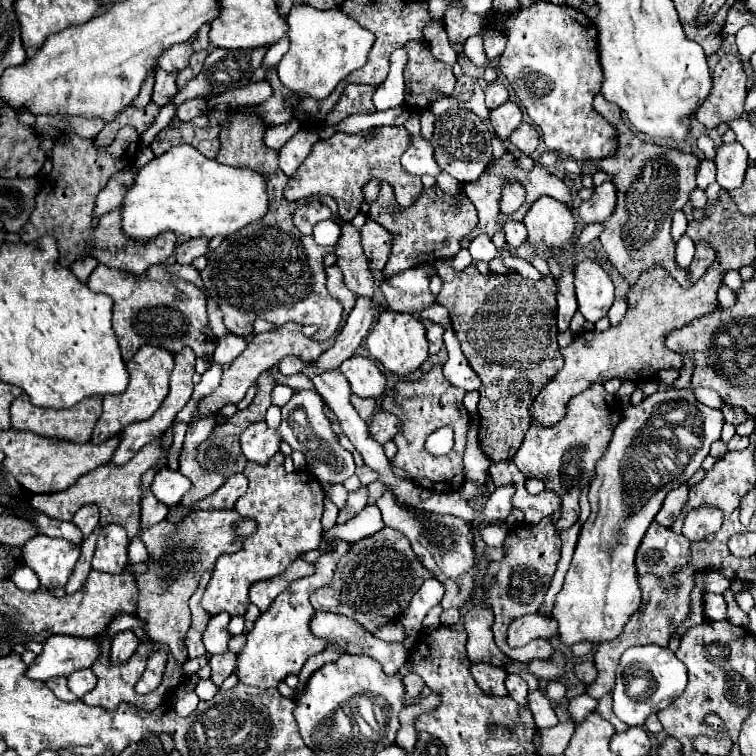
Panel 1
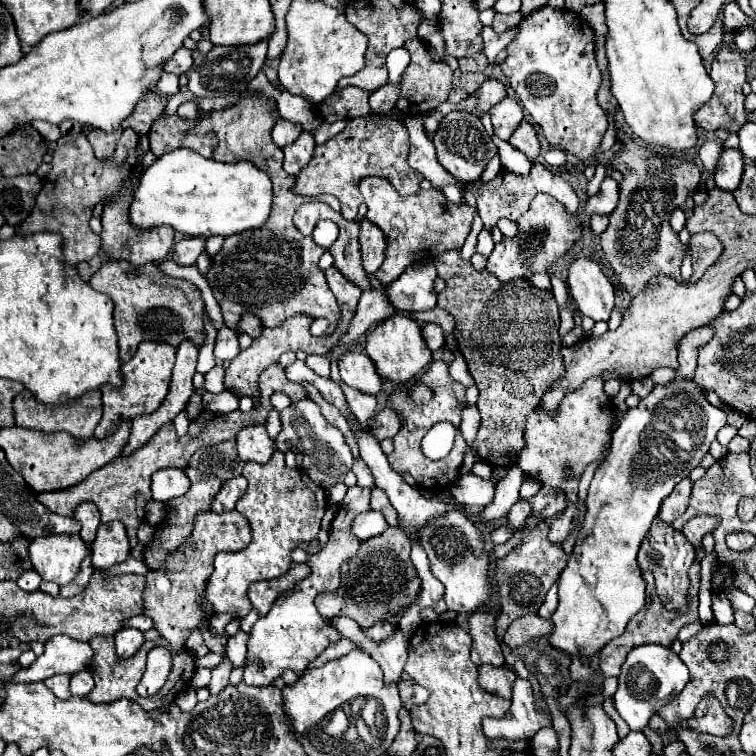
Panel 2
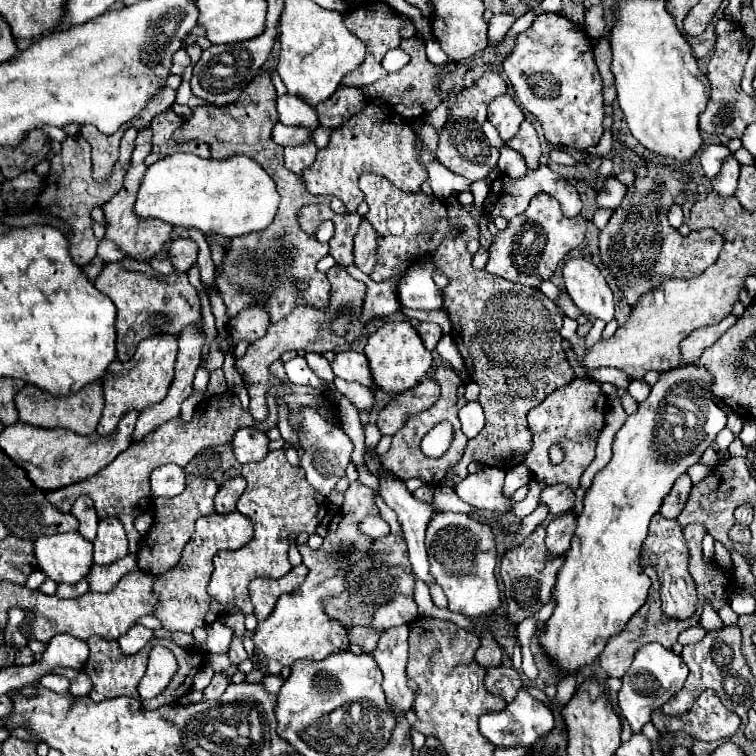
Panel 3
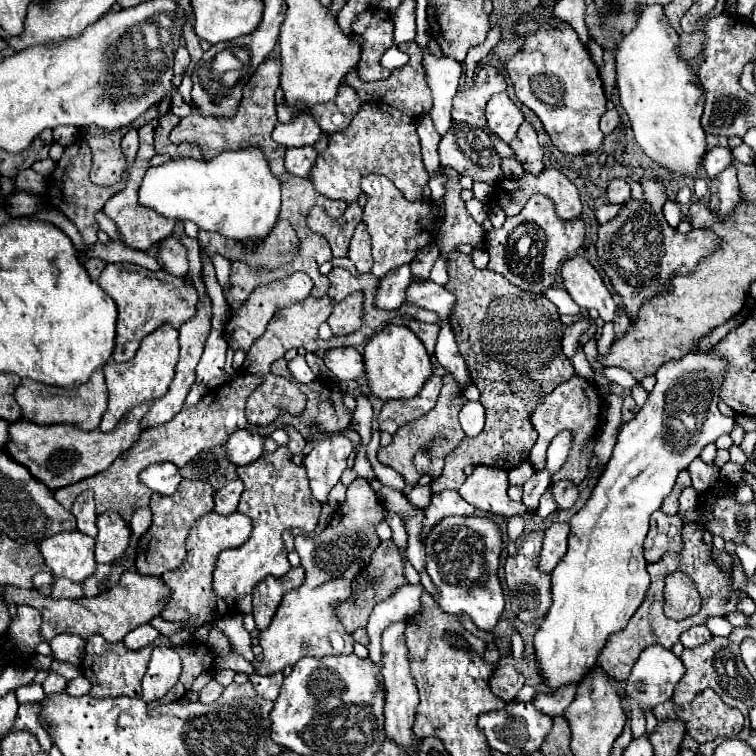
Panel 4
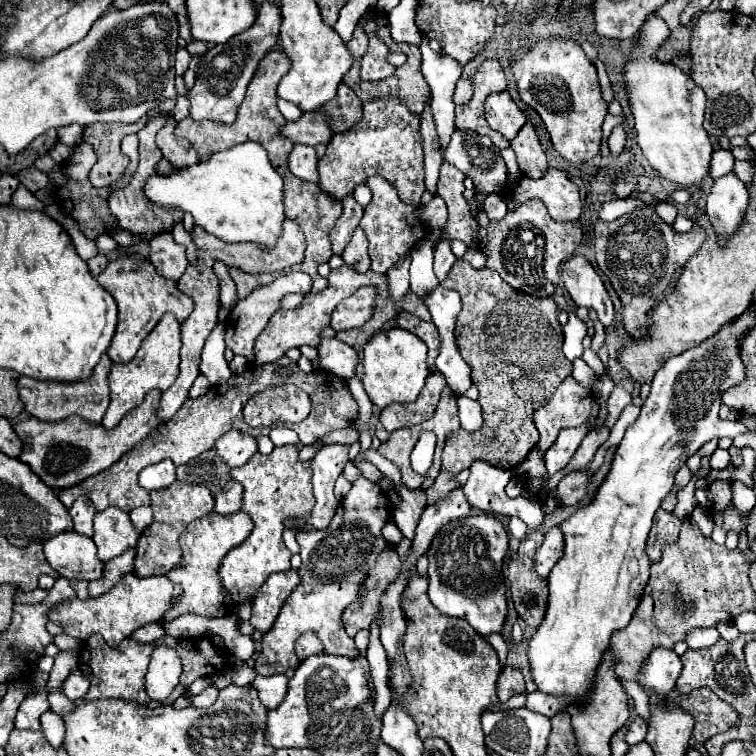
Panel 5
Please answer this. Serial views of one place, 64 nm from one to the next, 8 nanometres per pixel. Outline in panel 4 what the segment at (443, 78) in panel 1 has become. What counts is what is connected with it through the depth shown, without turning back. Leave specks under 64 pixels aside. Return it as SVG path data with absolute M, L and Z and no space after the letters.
M402 42L400 44L400 50L402 52L408 52L410 60L406 66L394 70L386 80L382 82L362 82L358 78L357 66L352 69L352 72L346 74L346 82L358 92L358 96L368 102L368 100L374 100L374 102L388 102L392 104L394 108L398 108L400 112L404 112L406 116L412 116L412 118L420 118L424 114L430 112L432 108L432 94L430 94L430 86L426 82L426 70L422 66L422 48L416 44L416 42Z

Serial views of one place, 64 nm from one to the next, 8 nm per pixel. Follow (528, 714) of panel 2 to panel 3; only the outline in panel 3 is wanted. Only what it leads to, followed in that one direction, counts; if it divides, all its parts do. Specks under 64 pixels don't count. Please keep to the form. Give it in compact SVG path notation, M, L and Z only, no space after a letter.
M526 686L520 688L514 702L510 702L504 710L485 714L479 718L479 730L496 746L532 746L538 736L548 734L554 728L554 716L550 708L546 708L542 702L534 700Z

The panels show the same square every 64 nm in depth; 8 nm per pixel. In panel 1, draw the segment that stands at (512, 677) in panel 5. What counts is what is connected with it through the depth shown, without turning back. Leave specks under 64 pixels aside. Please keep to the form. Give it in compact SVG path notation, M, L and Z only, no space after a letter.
M478 662L478 664L470 666L470 672L472 672L472 678L476 680L476 684L486 694L492 694L492 696L506 696L508 694L506 686L504 686L504 678L506 678L504 668L496 668L496 666Z

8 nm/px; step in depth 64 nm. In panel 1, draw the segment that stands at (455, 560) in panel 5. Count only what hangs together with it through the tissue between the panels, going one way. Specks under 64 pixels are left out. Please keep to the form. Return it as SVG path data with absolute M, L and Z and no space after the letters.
M386 488L384 494L378 498L376 506L380 508L382 512L382 518L384 518L384 524L394 528L394 530L400 530L408 540L410 540L410 546L412 550L416 552L416 556L420 558L420 562L444 584L446 588L446 594L442 598L442 606L434 606L428 616L424 618L422 622L422 630L426 632L432 632L440 626L440 614L442 614L442 608L448 610L448 608L464 608L466 606L466 600L472 592L472 580L474 580L474 574L476 574L476 562L474 562L474 534L470 532L468 524L462 520L462 518L456 518L456 516L448 516L448 514L434 514L434 512L420 512L420 508L410 508L406 504L400 504L396 500L396 496L392 496L392 490Z

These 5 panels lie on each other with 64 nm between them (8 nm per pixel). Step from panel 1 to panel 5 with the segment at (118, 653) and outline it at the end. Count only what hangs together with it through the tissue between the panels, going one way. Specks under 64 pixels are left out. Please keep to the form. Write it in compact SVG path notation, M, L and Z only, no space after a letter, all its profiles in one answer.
M154 622L154 624L146 624L146 626L138 628L130 638L136 640L136 642L140 642L140 644L150 644L150 642L160 640L162 636L166 636L164 630L162 630L162 626L158 622Z

